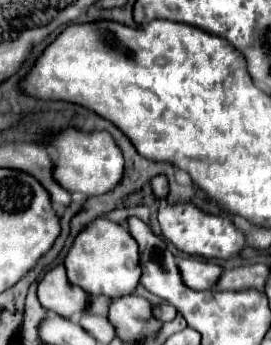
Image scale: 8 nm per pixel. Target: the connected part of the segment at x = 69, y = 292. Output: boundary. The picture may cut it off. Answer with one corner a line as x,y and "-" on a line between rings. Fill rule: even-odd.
62,265
52,267
42,277
38,283
38,299
46,311
58,313
62,317
80,317
88,307
86,291
68,283
66,269

